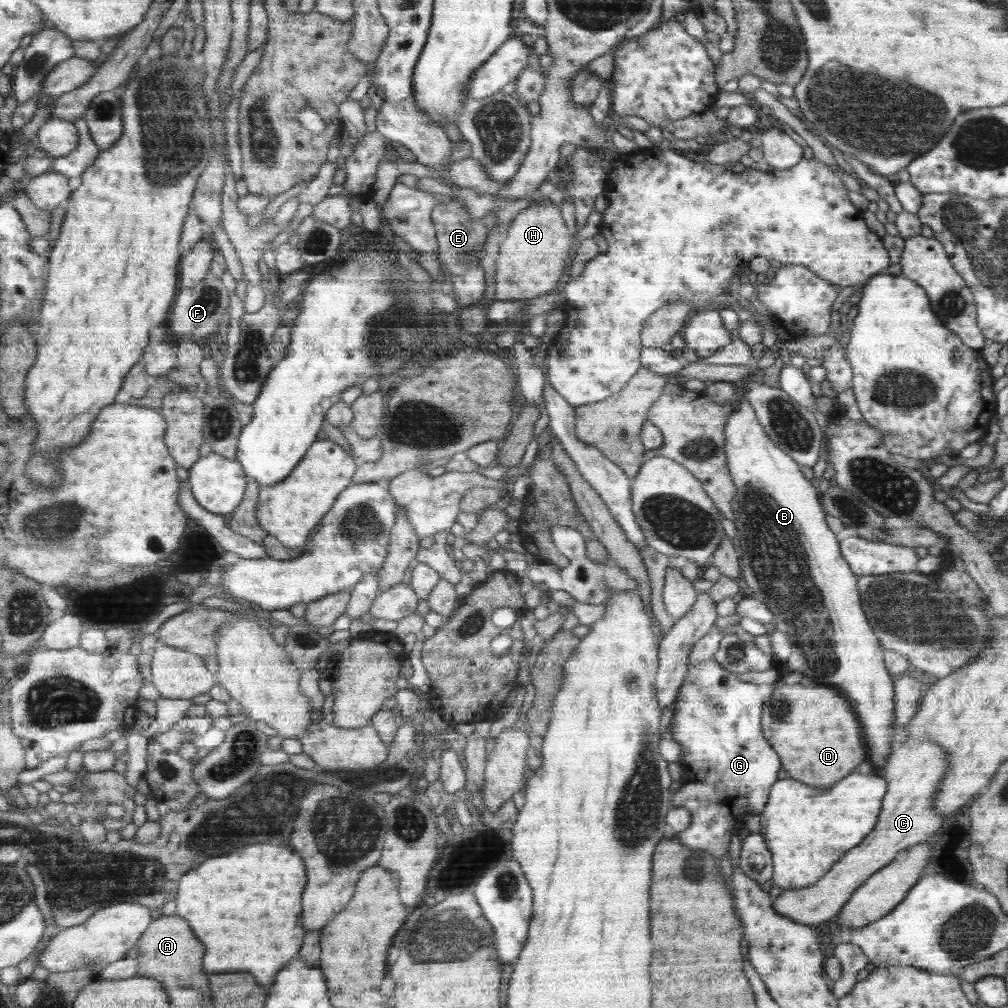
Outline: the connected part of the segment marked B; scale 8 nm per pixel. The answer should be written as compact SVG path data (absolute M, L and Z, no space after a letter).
M713 381L707 383L703 393L719 404L731 404L735 408L727 420L723 449L728 470L738 490L735 498L738 502L738 518L734 521L741 583L750 595L758 596L773 614L773 630L782 632L792 643L792 656L786 661L788 670L802 672L816 684L836 686L836 689L852 698L852 702L856 702L856 710L860 710L860 718L864 718L864 726L868 726L868 742L872 742L870 762L876 770L882 770L886 758L892 752L890 744L894 734L895 682L892 682L884 668L884 648L863 609L859 587L861 576L852 570L851 563L843 557L840 534L832 532L826 522L828 512L822 506L822 493L817 479L808 478L808 474L804 474L804 466L800 466L772 442L764 432L751 402L738 395L737 385L736 382Z

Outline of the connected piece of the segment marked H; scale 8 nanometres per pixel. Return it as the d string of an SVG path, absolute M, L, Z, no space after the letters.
M542 204L520 211L512 221L496 261L496 301L526 301L556 290L570 250L570 232L556 205Z

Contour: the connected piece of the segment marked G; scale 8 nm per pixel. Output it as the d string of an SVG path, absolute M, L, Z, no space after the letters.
M714 658L702 662L690 662L687 677L678 690L674 704L669 709L670 732L672 739L682 746L682 786L673 794L672 804L688 809L691 814L690 825L686 831L677 833L678 839L689 849L702 849L715 858L719 866L719 858L728 852L728 840L732 832L742 826L744 815L754 813L759 816L766 808L770 798L770 786L778 780L780 758L772 750L769 742L762 736L762 698L758 685L751 679L740 679L738 675L726 669Z

